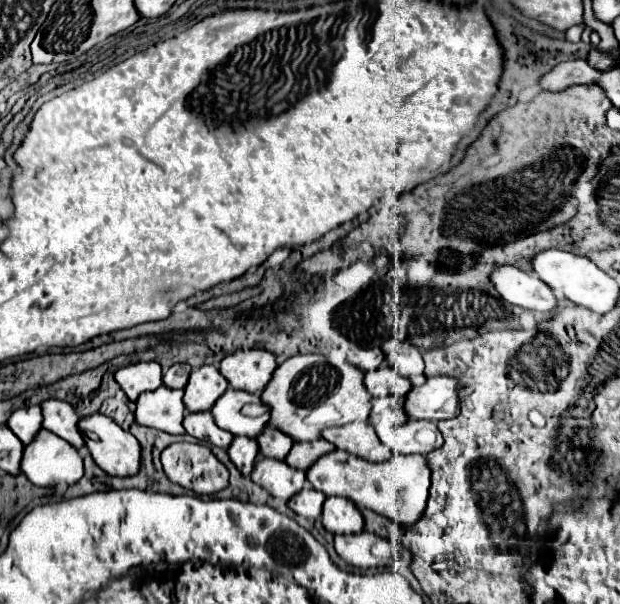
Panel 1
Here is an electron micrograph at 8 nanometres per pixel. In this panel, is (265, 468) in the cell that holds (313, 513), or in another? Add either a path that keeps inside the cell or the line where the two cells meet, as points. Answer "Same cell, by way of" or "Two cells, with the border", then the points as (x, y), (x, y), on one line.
Two cells, with the border (286, 503), (294, 495), (296, 495), (296, 493), (299, 493), (305, 487), (305, 484), (308, 483)

